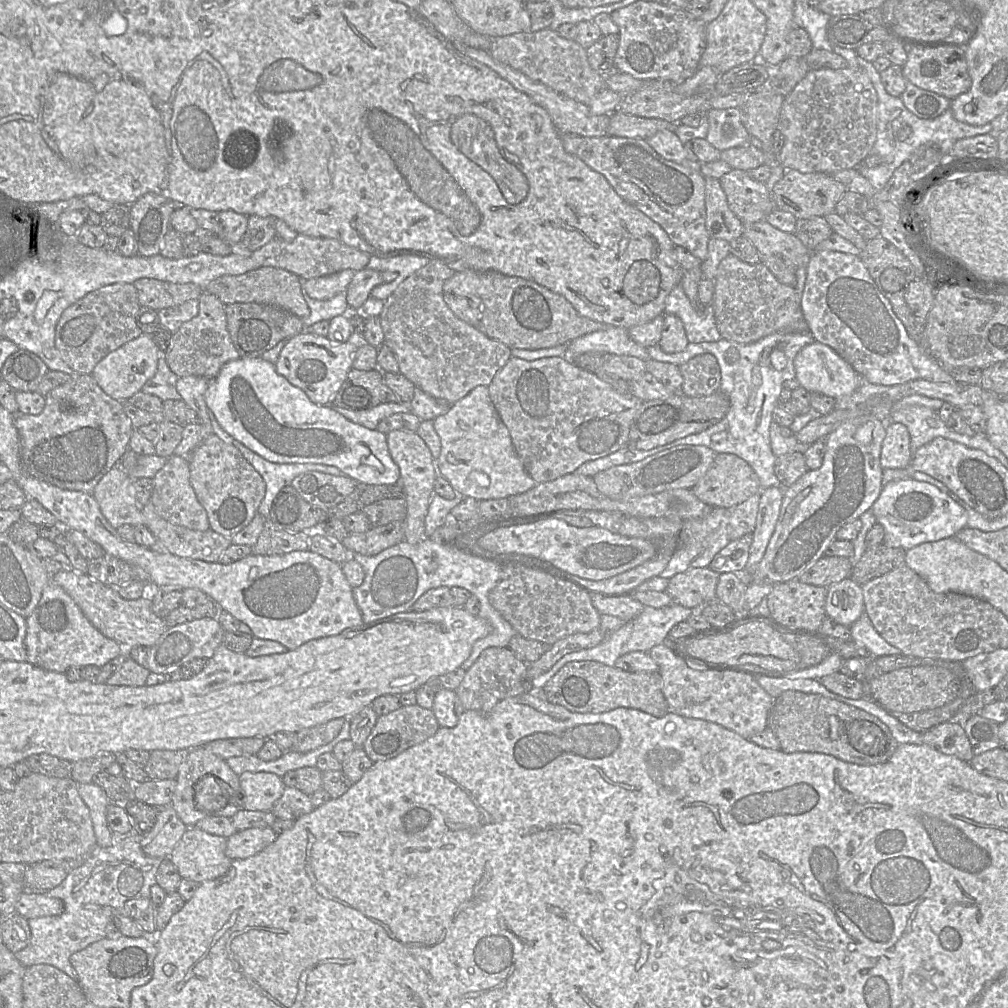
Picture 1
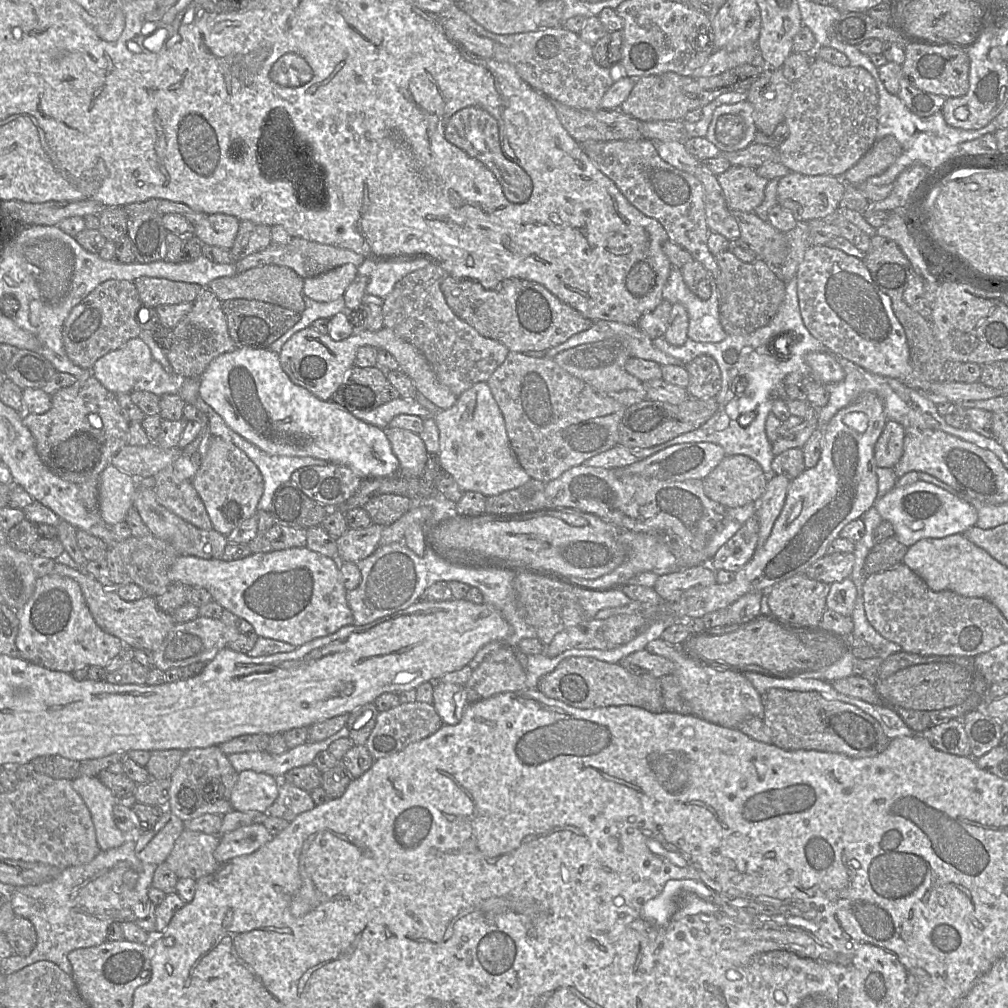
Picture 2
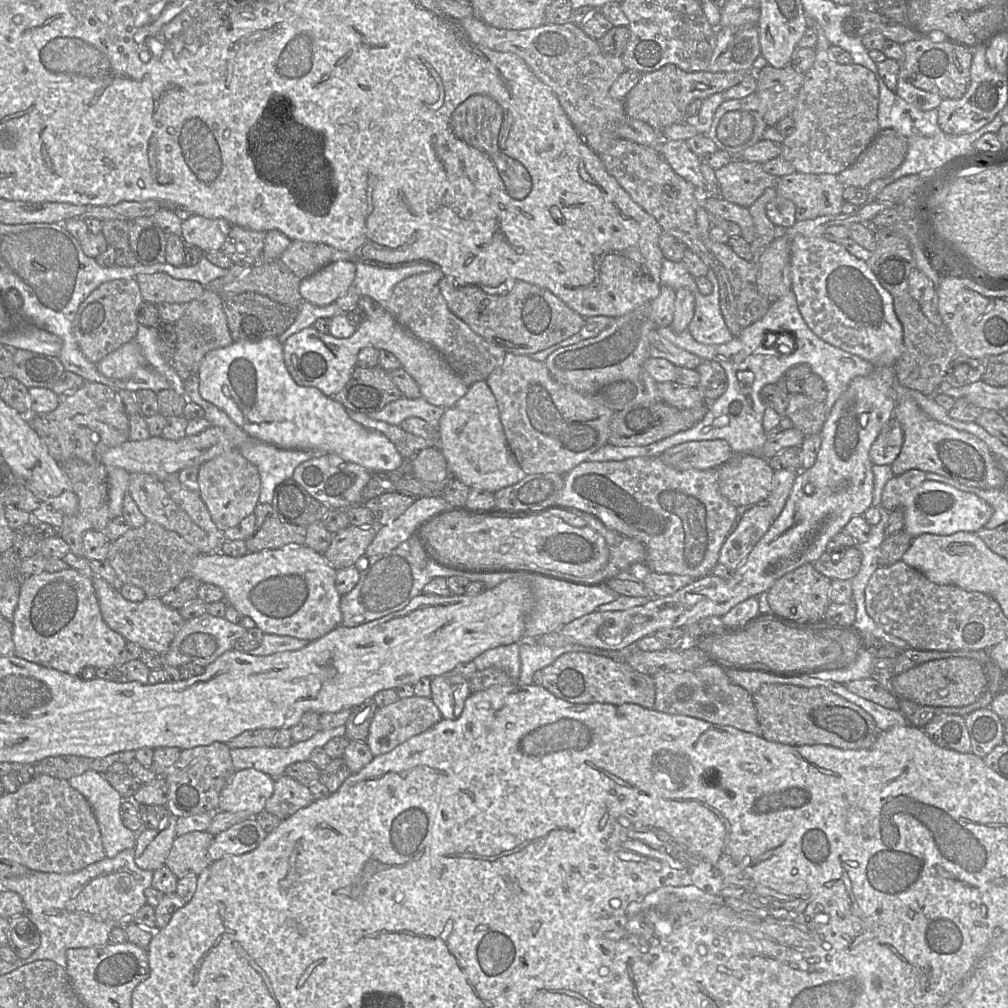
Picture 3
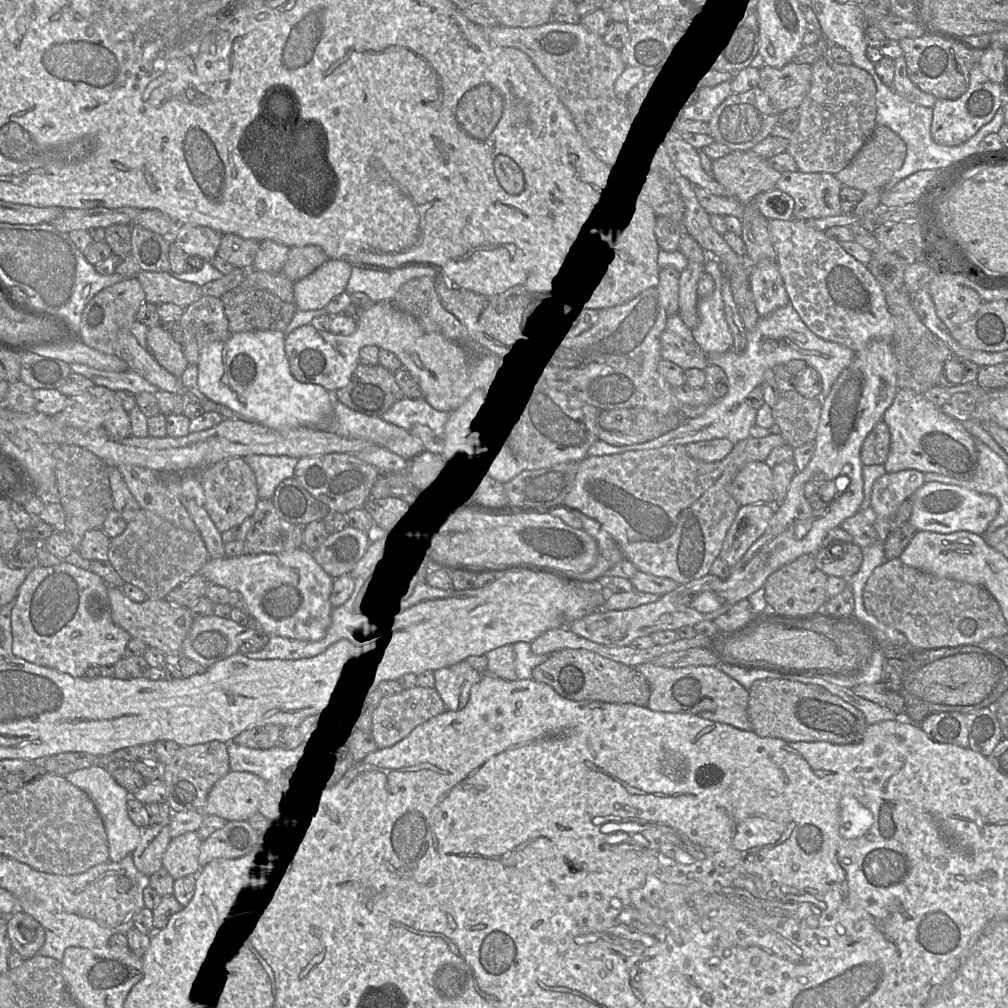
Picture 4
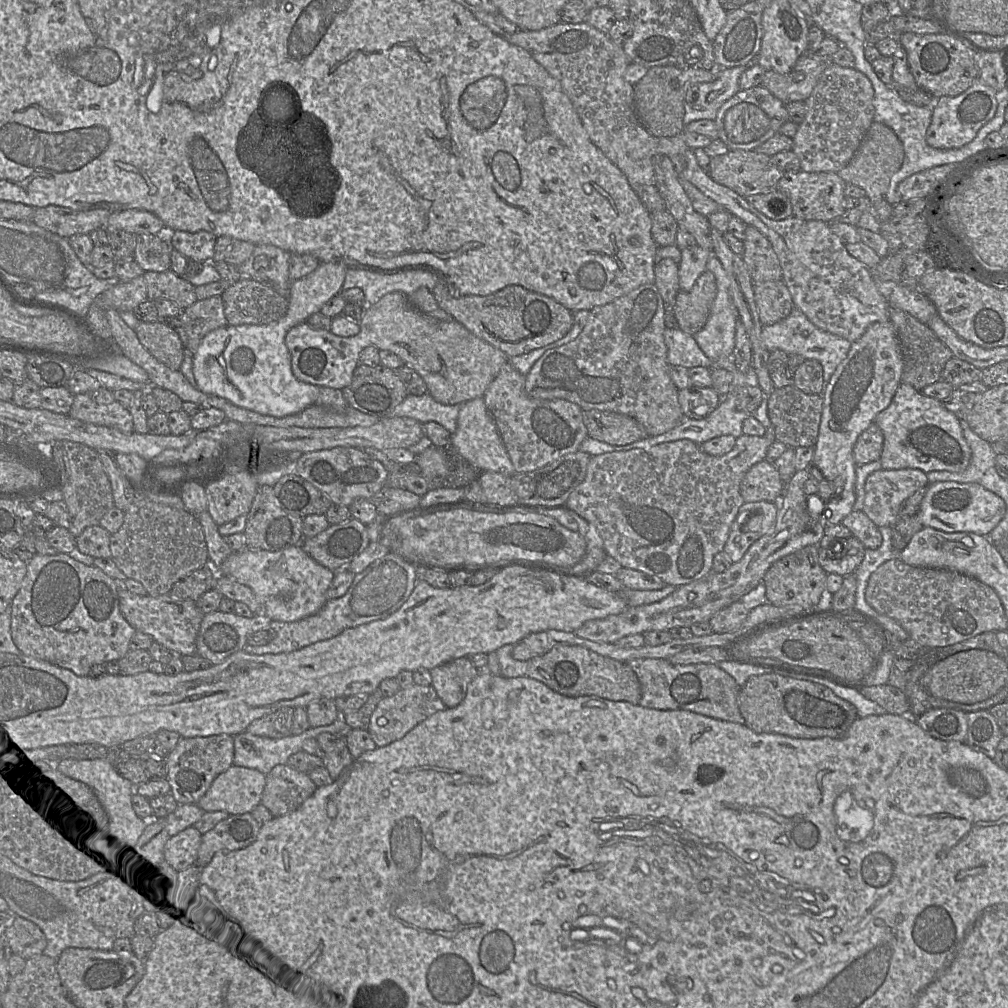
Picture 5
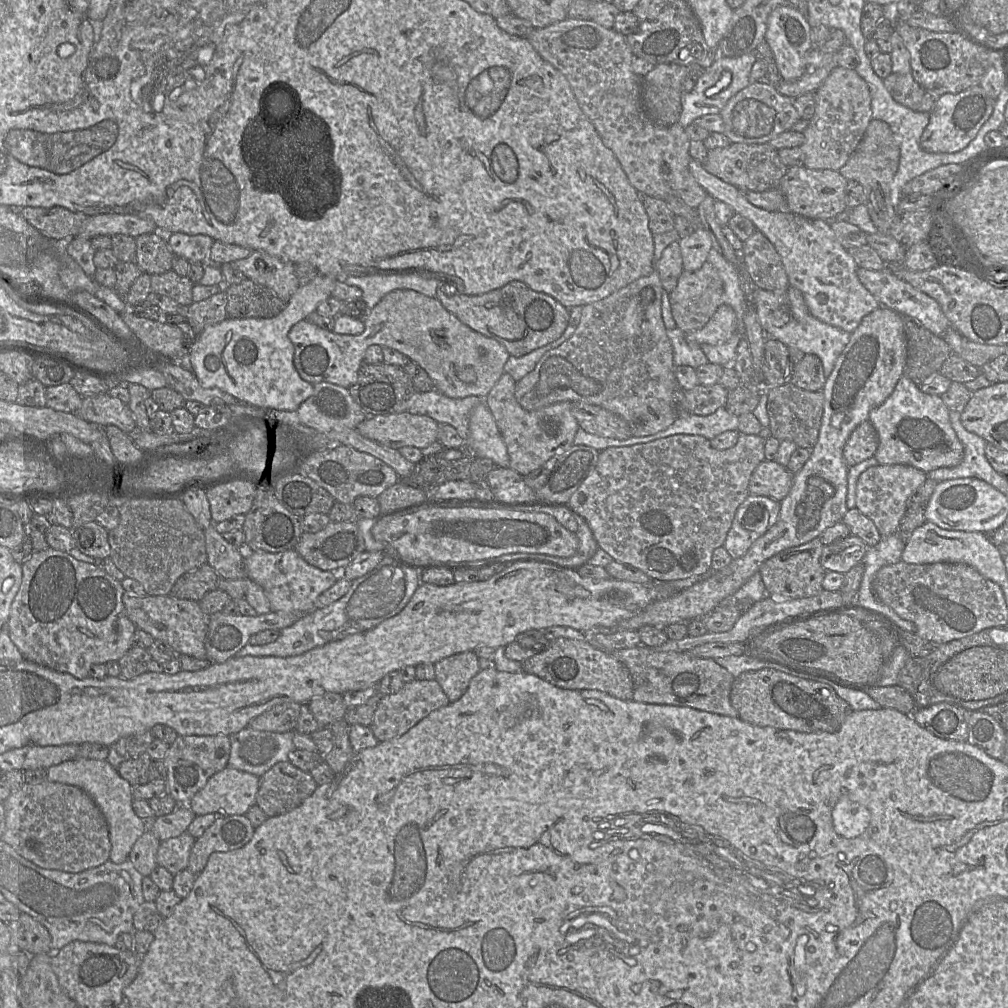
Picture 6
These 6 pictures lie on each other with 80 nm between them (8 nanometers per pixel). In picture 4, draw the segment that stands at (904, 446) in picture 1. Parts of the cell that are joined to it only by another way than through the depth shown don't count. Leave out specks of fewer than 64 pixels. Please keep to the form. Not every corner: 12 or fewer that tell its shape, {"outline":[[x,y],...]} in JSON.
{"outline":[[880,421],[865,438],[863,465],[883,465],[890,449],[888,425]]}

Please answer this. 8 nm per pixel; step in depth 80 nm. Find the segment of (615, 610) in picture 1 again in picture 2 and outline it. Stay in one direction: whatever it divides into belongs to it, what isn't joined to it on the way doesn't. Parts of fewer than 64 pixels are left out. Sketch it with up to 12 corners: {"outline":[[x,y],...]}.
{"outline":[[574,586],[588,619],[631,599],[620,588],[596,591]]}

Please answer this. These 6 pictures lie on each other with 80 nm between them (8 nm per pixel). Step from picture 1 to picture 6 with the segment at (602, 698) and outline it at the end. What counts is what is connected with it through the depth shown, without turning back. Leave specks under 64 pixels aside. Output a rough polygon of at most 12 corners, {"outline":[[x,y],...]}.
{"outline":[[557,638],[521,662],[558,688],[633,700],[610,652]]}

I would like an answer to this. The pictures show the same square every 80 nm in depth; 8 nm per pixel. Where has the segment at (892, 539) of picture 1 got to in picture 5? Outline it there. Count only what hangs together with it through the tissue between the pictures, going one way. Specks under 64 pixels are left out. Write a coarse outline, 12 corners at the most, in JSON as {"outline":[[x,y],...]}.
{"outline":[[977,483],[927,486],[924,527],[989,536],[1003,499]]}

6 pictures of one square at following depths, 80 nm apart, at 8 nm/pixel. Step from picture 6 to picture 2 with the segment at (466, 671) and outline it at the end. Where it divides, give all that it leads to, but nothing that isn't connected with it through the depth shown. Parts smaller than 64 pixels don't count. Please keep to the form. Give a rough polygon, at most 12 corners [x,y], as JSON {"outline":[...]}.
{"outline":[[434,682],[443,724],[458,724],[468,704],[464,686]]}

